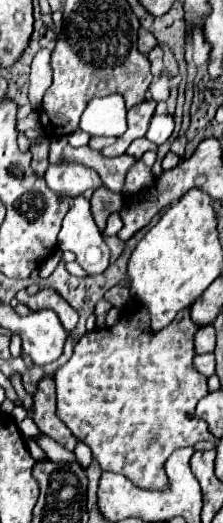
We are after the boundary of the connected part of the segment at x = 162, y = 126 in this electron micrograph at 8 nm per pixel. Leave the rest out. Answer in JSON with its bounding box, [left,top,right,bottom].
[147,113,175,145]

